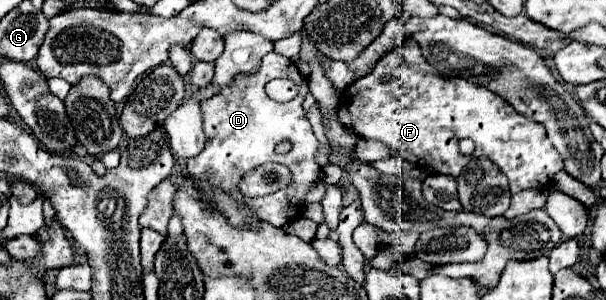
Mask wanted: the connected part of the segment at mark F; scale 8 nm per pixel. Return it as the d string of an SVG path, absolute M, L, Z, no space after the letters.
M412 39L392 47L368 75L342 91L338 121L364 139L382 141L402 159L420 159L436 173L452 177L458 177L464 169L458 141L470 137L476 149L468 161L478 157L494 161L508 177L512 195L524 189L548 189L554 175L562 169L562 157L548 141L540 123L522 117L510 103L482 85L436 75Z

